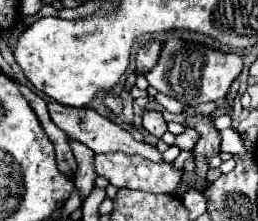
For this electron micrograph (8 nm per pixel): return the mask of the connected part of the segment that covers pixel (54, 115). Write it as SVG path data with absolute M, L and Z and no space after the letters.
M49 102L49 116L57 124L57 128L61 128L69 138L89 146L95 154L105 154L105 152L117 152L119 150L119 152L125 152L125 154L139 154L139 156L145 156L153 162L161 162L161 152L155 146L149 146L145 142L137 142L127 130L123 130L121 126L111 122L109 118L99 116L91 108L69 108L69 106L61 106L57 102Z

